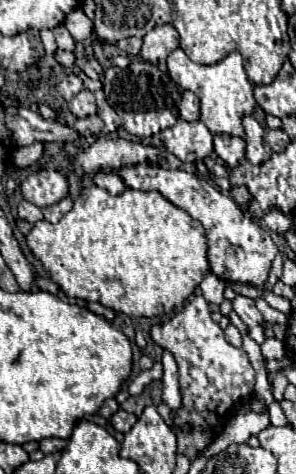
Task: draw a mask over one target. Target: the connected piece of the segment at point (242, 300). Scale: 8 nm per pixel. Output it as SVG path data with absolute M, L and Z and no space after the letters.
M236 296L234 302L234 312L248 324L250 328L250 338L256 342L256 344L262 344L264 342L264 328L262 328L262 314L258 312L256 304L252 298L246 298L246 296Z

